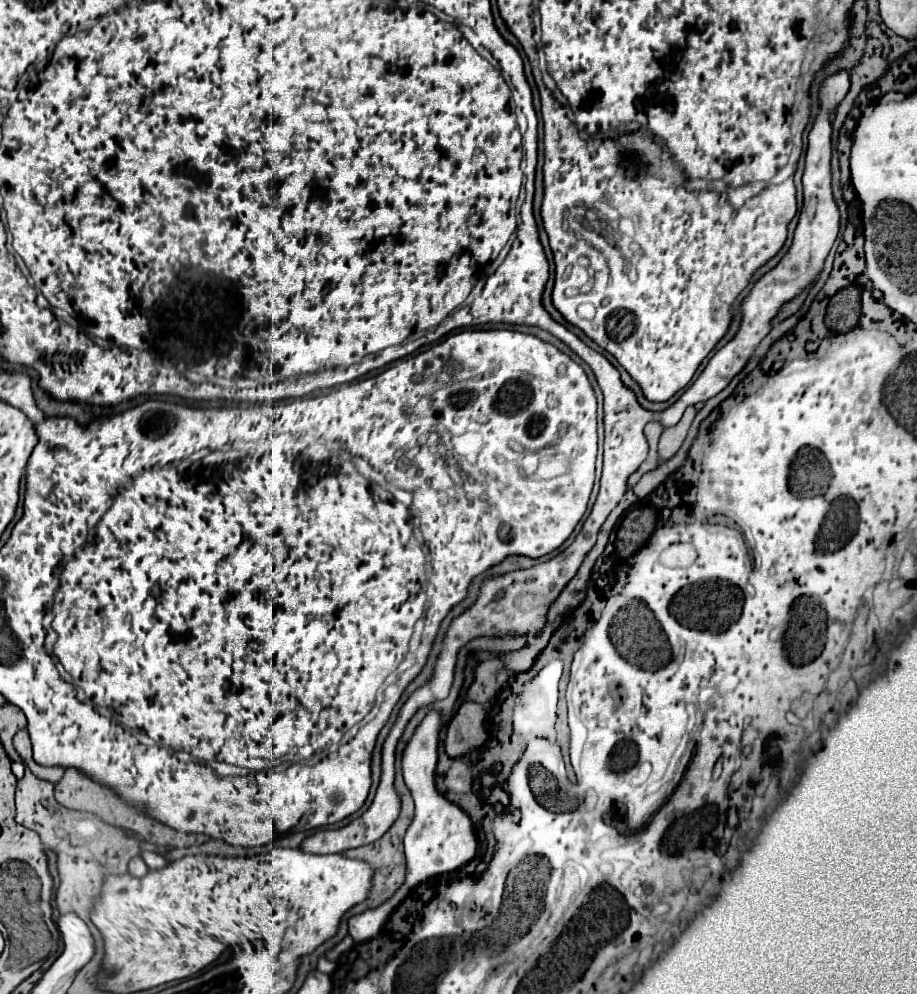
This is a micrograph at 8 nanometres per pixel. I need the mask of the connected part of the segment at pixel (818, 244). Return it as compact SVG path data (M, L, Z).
M846 72L830 76L826 80L826 84L822 86L822 92L820 92L822 108L820 108L816 124L812 126L812 132L808 136L806 168L804 168L804 176L802 176L804 206L802 206L800 220L798 220L798 226L796 226L796 232L794 232L792 248L788 250L788 254L782 258L782 262L774 270L770 270L766 276L762 276L754 284L750 296L744 300L744 304L742 304L744 318L742 318L742 324L740 324L740 330L738 330L736 338L714 354L714 358L708 362L704 372L700 374L700 378L680 396L680 400L676 404L672 404L668 410L664 410L660 414L648 412L646 420L658 420L662 426L674 426L682 418L686 406L692 406L696 402L706 402L712 396L716 396L718 392L722 392L732 382L732 378L746 366L746 362L754 354L756 346L768 336L768 332L772 330L770 322L780 312L780 308L786 302L794 300L804 288L808 288L820 276L820 272L824 268L824 262L826 262L826 256L828 256L828 252L830 252L830 248L832 248L832 244L834 244L834 240L838 236L838 230L840 230L840 212L838 212L838 206L836 206L834 196L832 196L832 168L830 168L832 126L830 126L828 114L846 96L848 88L850 88L850 78L848 78Z

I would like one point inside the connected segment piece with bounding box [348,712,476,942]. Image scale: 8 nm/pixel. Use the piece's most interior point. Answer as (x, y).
(440, 839)

